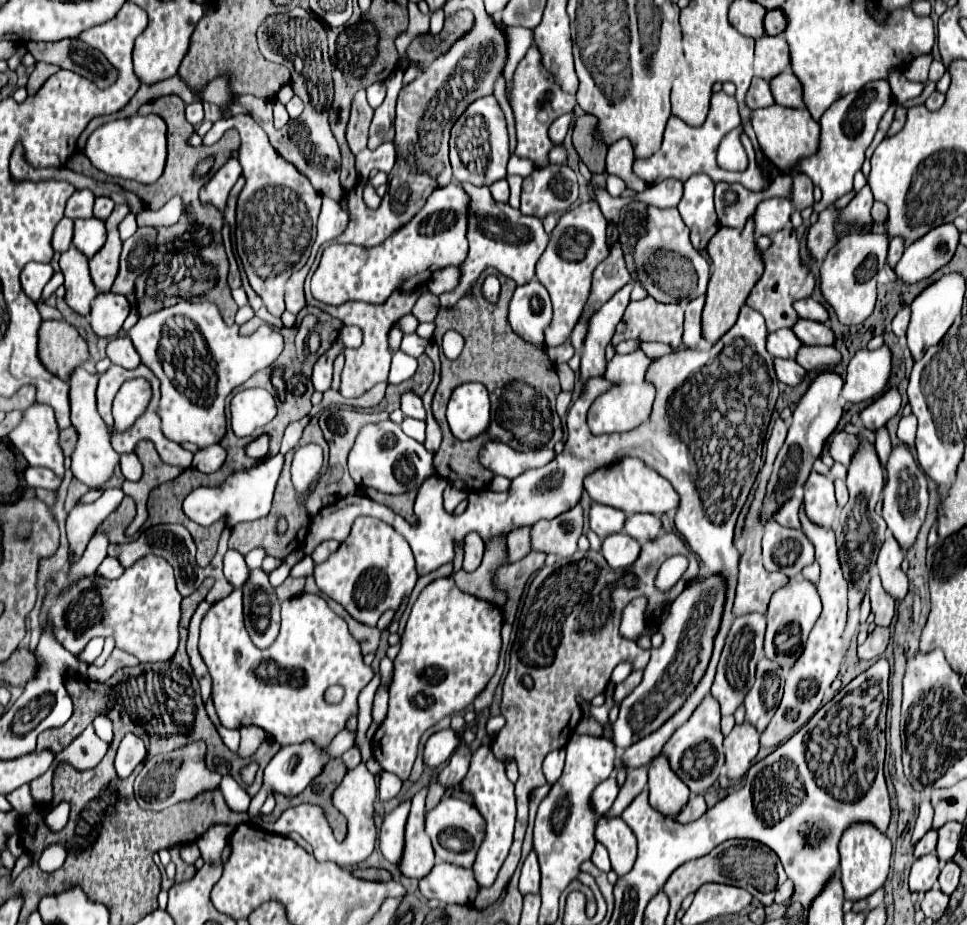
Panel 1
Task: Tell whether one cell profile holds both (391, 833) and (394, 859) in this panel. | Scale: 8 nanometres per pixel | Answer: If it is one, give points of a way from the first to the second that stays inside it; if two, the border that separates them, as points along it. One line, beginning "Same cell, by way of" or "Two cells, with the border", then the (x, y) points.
Same cell, by way of (391, 846)

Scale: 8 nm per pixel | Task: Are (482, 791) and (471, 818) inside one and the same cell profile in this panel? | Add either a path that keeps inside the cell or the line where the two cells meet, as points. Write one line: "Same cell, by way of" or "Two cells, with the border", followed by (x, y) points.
Two cells, with the border (472, 868), (478, 857), (479, 847), (483, 844), (486, 835), (485, 818), (475, 807), (474, 803)

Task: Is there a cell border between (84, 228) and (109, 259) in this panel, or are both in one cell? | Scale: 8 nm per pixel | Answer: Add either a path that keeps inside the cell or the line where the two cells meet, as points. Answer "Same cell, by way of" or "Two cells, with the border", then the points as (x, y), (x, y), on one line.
Two cells, with the border (89, 258), (93, 257), (95, 253), (98, 253), (99, 249), (101, 249), (101, 247), (103, 247), (103, 245), (105, 244), (107, 236), (105, 220)

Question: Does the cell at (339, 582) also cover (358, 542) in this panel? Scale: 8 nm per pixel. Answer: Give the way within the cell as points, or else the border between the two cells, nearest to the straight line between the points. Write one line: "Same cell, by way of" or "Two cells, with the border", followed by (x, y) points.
Same cell, by way of (351, 562)

